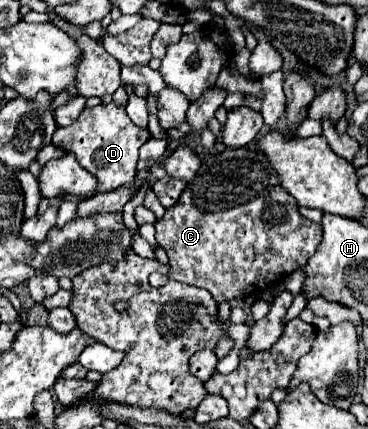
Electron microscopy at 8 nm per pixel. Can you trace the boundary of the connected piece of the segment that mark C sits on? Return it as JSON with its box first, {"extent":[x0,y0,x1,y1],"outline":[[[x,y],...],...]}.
{"extent":[154,146,322,304],"outline":[[[246,146],[246,148],[238,148],[238,150],[226,148],[224,152],[220,152],[220,154],[216,154],[216,156],[214,156],[214,154],[202,156],[202,166],[200,166],[198,174],[194,176],[194,180],[186,184],[184,192],[182,192],[180,198],[178,198],[178,204],[174,204],[172,208],[168,208],[166,214],[164,214],[154,226],[156,226],[156,242],[158,242],[160,248],[166,250],[166,254],[168,254],[168,258],[170,258],[170,274],[168,274],[168,276],[170,276],[172,280],[182,282],[182,284],[192,284],[192,286],[206,288],[218,304],[220,304],[220,302],[226,302],[226,300],[234,300],[234,298],[252,296],[252,292],[262,294],[262,292],[266,292],[266,290],[272,290],[272,288],[274,288],[278,282],[282,282],[288,274],[292,274],[292,272],[298,270],[298,268],[304,268],[306,260],[316,252],[316,248],[318,248],[318,244],[320,244],[320,240],[322,240],[322,236],[320,236],[320,234],[322,234],[320,224],[316,224],[316,222],[312,222],[312,220],[308,220],[308,218],[304,218],[304,216],[298,214],[298,204],[296,204],[296,200],[294,200],[292,196],[288,196],[288,192],[286,192],[284,188],[280,188],[278,174],[276,174],[276,170],[272,168],[270,160],[268,160],[262,152],[258,152],[258,150],[254,150],[254,148],[248,148],[248,146]]]}

